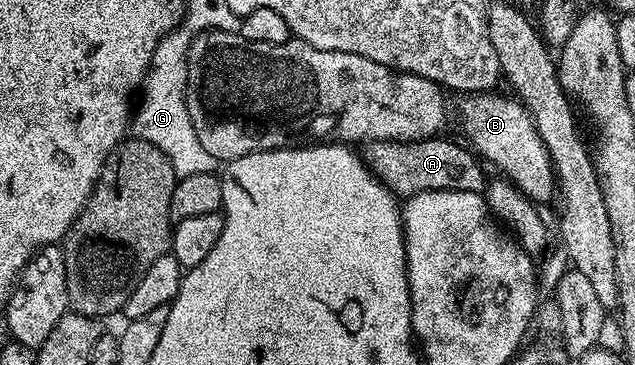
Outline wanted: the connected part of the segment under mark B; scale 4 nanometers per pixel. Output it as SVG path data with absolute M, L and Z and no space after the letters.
M468 93L460 103L460 123L464 126L467 142L485 164L493 163L499 174L512 183L533 203L543 205L557 190L552 158L538 137L538 129L530 113L515 97L503 99L497 93Z

